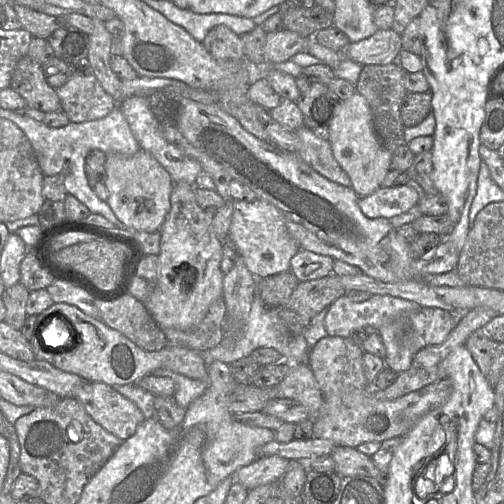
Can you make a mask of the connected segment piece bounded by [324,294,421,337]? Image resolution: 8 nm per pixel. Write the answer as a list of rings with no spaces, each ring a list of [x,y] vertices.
[[[346,294],[334,301],[325,316],[324,324],[329,336],[351,337],[358,329],[372,326],[376,331],[383,325],[403,313],[408,313],[419,308],[417,303],[390,295],[372,295],[363,302],[354,302]]]

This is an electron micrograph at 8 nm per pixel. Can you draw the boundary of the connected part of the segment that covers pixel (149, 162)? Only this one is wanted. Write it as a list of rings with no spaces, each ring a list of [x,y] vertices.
[[[143,149],[134,155],[106,154],[104,184],[108,191],[107,203],[120,222],[136,231],[160,231],[171,207],[170,196],[174,181],[151,154]]]

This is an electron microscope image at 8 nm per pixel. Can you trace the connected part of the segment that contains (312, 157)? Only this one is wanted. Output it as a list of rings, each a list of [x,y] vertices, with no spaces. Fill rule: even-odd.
[[[302,126],[296,130],[300,140],[298,155],[325,178],[351,187],[351,180],[345,170],[335,159],[329,140],[317,137],[314,130]]]

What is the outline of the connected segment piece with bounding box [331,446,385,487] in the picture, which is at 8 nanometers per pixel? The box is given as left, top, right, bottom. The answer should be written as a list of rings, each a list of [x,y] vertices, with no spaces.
[[[336,446],[331,453],[336,464],[336,473],[341,477],[368,476],[378,480],[384,487],[385,475],[375,466],[371,456],[359,452],[356,448]]]

